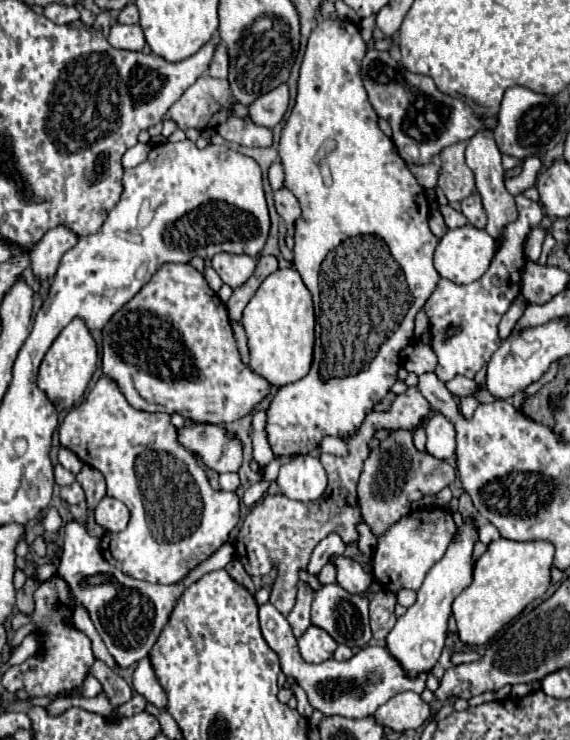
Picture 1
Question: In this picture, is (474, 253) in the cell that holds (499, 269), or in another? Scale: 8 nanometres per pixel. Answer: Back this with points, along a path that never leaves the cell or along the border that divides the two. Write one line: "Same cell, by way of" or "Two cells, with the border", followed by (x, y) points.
Two cells, with the border (441, 277), (447, 278), (454, 282), (454, 284), (459, 285), (471, 284), (479, 280), (490, 267), (495, 249), (497, 249), (497, 243)

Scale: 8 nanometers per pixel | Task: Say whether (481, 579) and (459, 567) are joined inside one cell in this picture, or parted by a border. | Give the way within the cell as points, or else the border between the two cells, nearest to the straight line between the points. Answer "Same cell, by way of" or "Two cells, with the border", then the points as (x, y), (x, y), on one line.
Two cells, with the border (452, 615), (452, 604), (456, 596), (466, 586), (471, 584), (475, 558)

